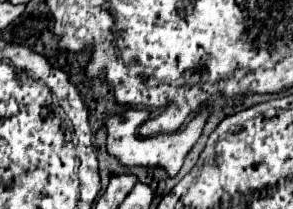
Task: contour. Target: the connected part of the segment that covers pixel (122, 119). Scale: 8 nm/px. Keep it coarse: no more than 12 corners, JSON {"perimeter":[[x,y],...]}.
{"perimeter":[[148,110],[107,116],[107,151],[124,166],[176,176],[202,134],[202,110],[184,130],[140,138]]}

